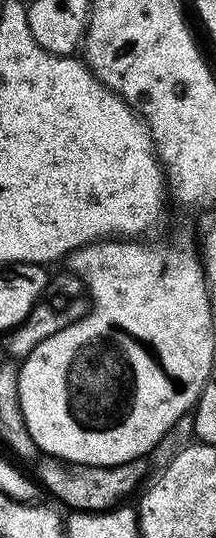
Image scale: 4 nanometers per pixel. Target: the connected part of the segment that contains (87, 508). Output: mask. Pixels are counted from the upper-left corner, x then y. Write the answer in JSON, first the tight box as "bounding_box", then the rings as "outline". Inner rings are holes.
{"bounding_box":[36,457,150,513],"outline":[[[135,457],[117,465],[79,465],[69,461],[44,459],[44,462],[37,467],[36,473],[39,484],[48,485],[49,495],[57,497],[65,505],[66,510],[101,513],[116,508],[125,500],[123,497],[130,496],[140,484],[143,486],[144,476],[150,473],[150,465],[144,457]],[[132,469],[136,469],[133,477]]]}

